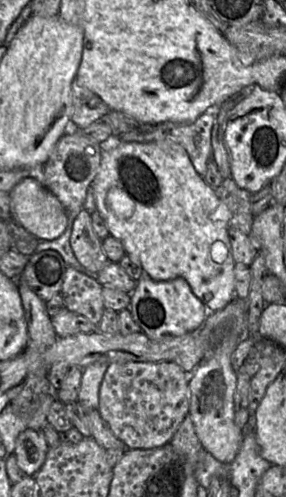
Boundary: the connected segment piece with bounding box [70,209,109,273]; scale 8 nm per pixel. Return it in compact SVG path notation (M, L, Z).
M84 209L74 220L70 245L79 263L92 272L100 272L109 262L93 231L90 213Z

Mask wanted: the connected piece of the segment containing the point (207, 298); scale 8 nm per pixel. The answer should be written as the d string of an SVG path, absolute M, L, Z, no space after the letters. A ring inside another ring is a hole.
M157 140L148 142L124 142L111 149L101 151L101 163L99 170L91 182L93 189L96 210L103 217L108 228L109 235L118 239L125 252L132 261L142 267L142 269L155 281L167 281L177 277L184 278L190 285L192 292L203 302L203 304L213 311L218 311L225 307L235 298L234 268L236 262L233 258L232 247L229 240L228 227L230 212L226 204L193 167L186 150L180 145L170 140Z

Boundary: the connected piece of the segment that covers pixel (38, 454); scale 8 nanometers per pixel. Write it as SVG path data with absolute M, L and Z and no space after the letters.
M26 429L16 439L14 455L25 474L34 477L44 464L48 450L43 431Z

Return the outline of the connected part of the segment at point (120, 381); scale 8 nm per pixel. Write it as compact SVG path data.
M112 362L108 365L108 368L104 374L103 380L101 382L99 391L99 406L98 410L100 412L103 420L108 424L114 435L119 438L124 444L126 449L150 449L158 448L170 442L179 428L180 424L184 418L189 413L189 380L186 379L185 372L187 370L182 369L179 365L173 362Z

